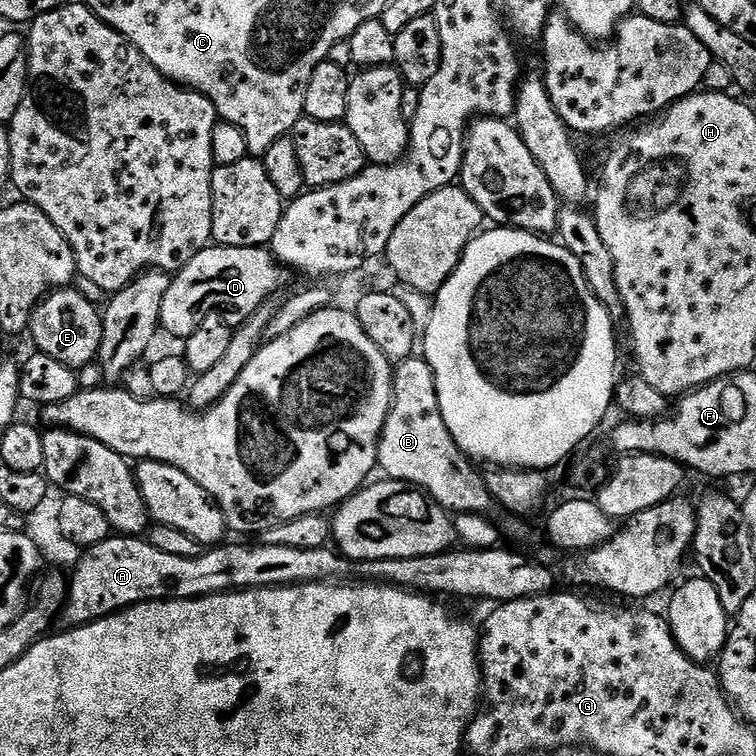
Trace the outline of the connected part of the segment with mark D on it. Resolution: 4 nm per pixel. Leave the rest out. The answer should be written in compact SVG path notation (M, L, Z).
M209 246L199 252L186 266L172 276L170 290L160 303L159 327L172 334L188 337L194 334L194 330L200 328L202 321L209 319L213 314L223 314L233 325L239 326L244 321L251 318L261 305L269 303L272 295L284 284L285 269L279 260L272 255L267 247L263 248L221 248L219 246Z

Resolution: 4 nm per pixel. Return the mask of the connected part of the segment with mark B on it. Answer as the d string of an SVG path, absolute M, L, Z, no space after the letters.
M409 358L395 365L392 409L380 435L376 463L387 479L405 480L407 484L423 488L449 514L488 514L494 508L481 471L478 472L477 465L460 451L442 418L434 370L423 358Z

